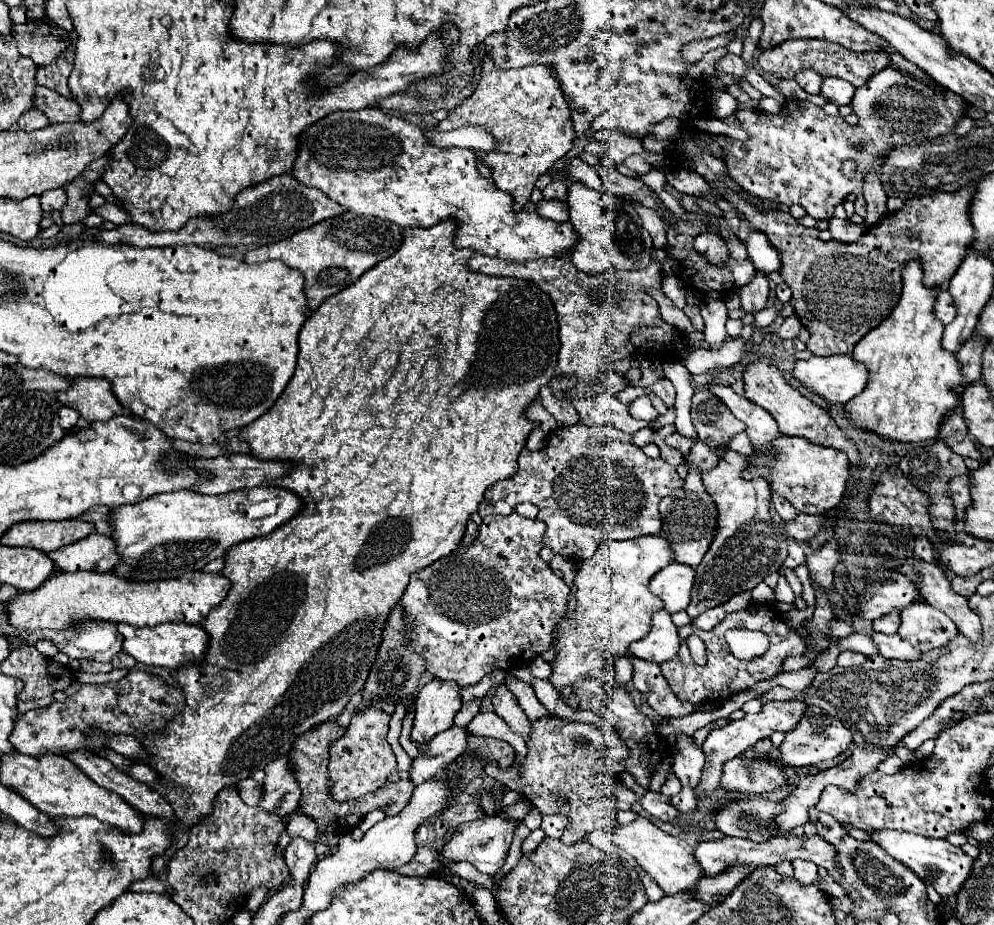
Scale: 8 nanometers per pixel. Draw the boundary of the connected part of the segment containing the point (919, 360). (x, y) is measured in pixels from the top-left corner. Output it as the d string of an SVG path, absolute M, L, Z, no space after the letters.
M917 260L903 268L903 294L897 308L853 350L853 358L865 364L869 372L865 390L843 404L853 428L873 432L891 442L935 440L941 418L959 404L961 398L951 390L961 384L963 376L957 358L941 348L945 326L933 316L937 292L937 288L925 288Z

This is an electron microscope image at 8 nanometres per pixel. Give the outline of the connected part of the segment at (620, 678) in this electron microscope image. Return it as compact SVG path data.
M621 656L615 660L615 674L617 674L617 682L619 684L629 684L631 682L631 674L633 674L633 666L631 660L627 656Z

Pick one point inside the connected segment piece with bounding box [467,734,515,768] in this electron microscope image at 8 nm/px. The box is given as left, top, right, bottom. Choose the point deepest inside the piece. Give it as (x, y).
(492, 749)

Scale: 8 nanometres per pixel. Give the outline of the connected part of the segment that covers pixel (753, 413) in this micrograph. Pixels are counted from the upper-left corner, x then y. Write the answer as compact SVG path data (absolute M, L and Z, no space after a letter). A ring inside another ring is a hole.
M709 384L707 386L721 402L727 404L727 408L739 418L741 422L747 424L747 436L755 444L755 452L759 452L765 444L773 442L775 438L781 436L777 422L773 422L773 416L765 412L761 406L753 404L745 396L735 394L729 386L719 386L719 384Z

